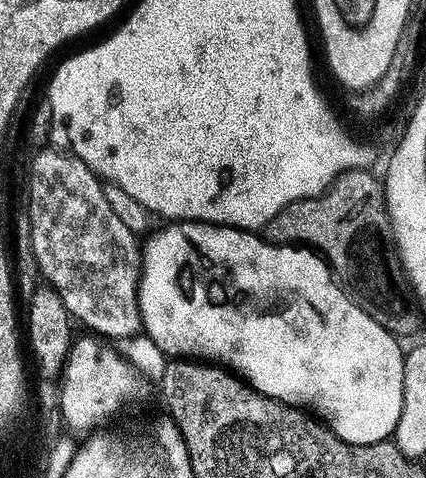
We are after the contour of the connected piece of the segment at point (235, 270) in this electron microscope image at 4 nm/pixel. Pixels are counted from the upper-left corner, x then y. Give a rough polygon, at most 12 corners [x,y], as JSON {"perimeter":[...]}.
{"perimeter":[[211,222],[141,247],[145,337],[350,446],[403,343],[321,254]]}

